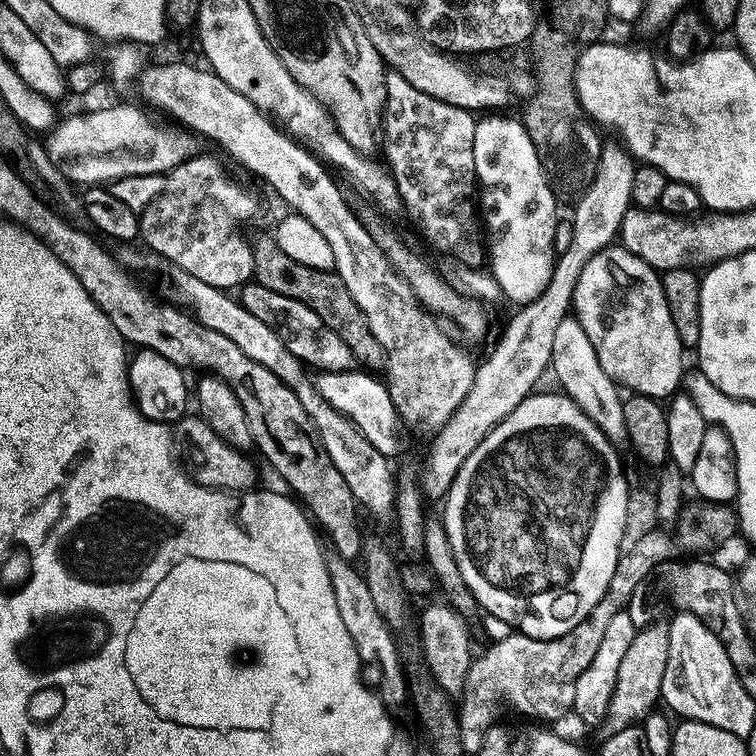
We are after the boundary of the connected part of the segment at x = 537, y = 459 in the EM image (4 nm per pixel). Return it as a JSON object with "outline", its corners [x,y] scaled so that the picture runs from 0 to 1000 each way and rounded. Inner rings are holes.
{"outline":[[[714,519],[694,526],[638,579],[634,590],[626,595],[611,611],[606,627],[594,643],[587,667],[585,692],[593,716],[598,724],[601,738],[606,743],[606,754],[624,782],[631,800],[642,811],[663,819],[673,825],[677,833],[690,840],[698,840],[706,847],[728,847],[755,836],[762,828],[782,812],[786,802],[802,786],[807,765],[812,761],[812,751],[817,747],[821,730],[819,718],[823,713],[824,698],[828,696],[828,669],[833,642],[825,631],[825,619],[820,615],[820,603],[815,599],[816,589],[806,582],[799,571],[790,563],[770,541],[751,524],[735,519]]]}

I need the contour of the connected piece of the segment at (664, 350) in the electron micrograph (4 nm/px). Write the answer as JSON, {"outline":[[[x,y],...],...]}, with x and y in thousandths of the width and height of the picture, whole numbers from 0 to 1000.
{"outline":[[[806,324],[771,353],[770,362],[761,376],[757,410],[762,423],[775,438],[780,455],[786,458],[794,485],[816,512],[840,522],[881,529],[893,522],[901,512],[905,459],[897,447],[890,422],[886,421],[873,366],[866,354],[860,353],[841,337],[833,336],[824,324]]]}

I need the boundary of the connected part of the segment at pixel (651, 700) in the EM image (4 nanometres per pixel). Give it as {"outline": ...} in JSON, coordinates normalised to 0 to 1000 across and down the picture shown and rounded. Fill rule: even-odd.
{"outline":[[[882,819],[866,820],[843,832],[839,848],[833,849],[833,856],[828,860],[821,880],[817,881],[812,917],[808,918],[802,944],[802,963],[807,971],[835,962],[853,950],[872,927],[876,892],[880,890],[885,864],[885,831]]]}

